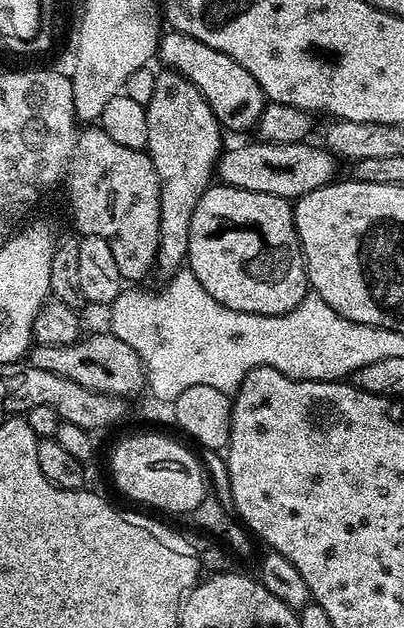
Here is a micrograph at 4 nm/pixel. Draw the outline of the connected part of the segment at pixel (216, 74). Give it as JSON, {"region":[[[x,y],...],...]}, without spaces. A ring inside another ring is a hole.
{"region":[[[168,29],[160,36],[158,59],[159,62],[164,62],[165,68],[186,76],[199,89],[202,97],[206,97],[214,115],[218,117],[221,128],[227,129],[229,132],[231,132],[230,130],[244,131],[247,127],[248,130],[255,128],[256,121],[259,119],[266,102],[264,92],[254,81],[254,77],[250,73],[246,73],[246,69],[242,69],[242,65],[238,65],[238,61],[234,61],[234,57],[226,57],[226,53],[218,53],[218,49],[210,49],[210,45],[202,45],[202,41],[198,41],[186,33]]]}

